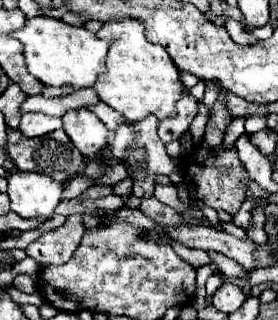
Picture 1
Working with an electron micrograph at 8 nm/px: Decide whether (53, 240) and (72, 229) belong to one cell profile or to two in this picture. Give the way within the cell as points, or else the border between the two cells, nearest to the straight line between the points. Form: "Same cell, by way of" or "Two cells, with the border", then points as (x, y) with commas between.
Same cell, by way of (62, 234)

